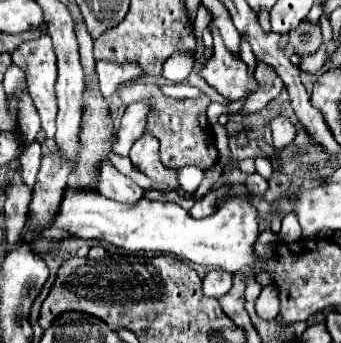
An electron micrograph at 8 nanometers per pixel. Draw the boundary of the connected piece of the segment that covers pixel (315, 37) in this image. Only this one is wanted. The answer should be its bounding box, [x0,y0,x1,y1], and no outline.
[288,20,322,58]

